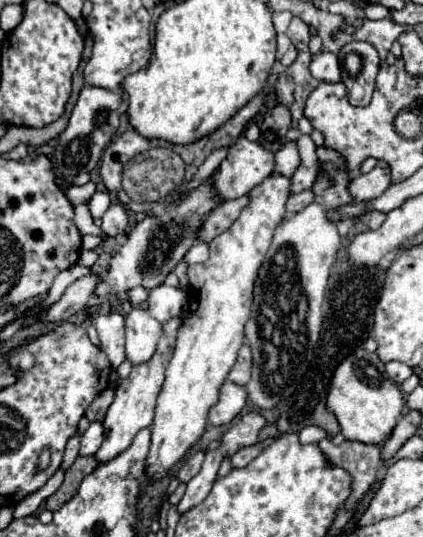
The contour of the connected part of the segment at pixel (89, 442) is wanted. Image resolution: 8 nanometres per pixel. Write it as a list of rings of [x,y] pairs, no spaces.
[[[90,423],[88,431],[82,435],[80,455],[94,455],[104,441],[104,427],[100,423]]]

